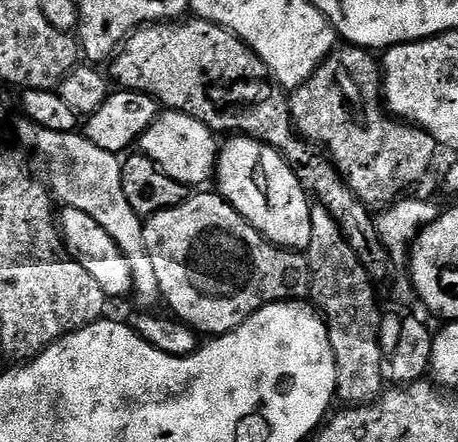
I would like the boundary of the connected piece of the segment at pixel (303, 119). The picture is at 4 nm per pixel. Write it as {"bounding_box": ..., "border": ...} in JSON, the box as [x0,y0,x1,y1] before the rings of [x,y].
{"bounding_box":[289,43,439,207],"border":[[[345,43],[334,48],[326,61],[313,72],[311,79],[292,90],[289,106],[294,129],[306,141],[323,146],[324,152],[345,176],[345,182],[351,191],[355,191],[357,198],[370,207],[384,207],[408,194],[412,185],[428,175],[439,146],[426,129],[412,123],[402,123],[387,112],[383,104],[383,69],[378,58],[376,61],[373,57],[376,56],[370,50],[359,45]]]}

